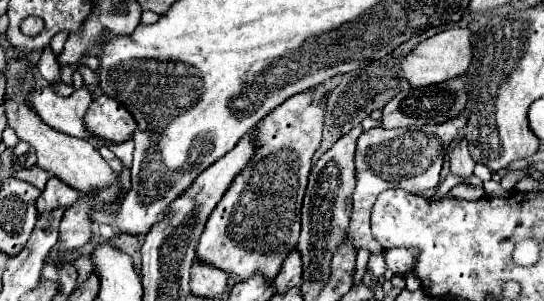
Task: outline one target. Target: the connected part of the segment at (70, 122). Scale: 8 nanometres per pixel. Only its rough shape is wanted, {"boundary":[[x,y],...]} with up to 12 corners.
{"boundary":[[52,86],[30,92],[30,106],[48,126],[94,140],[82,116],[92,96],[84,88],[68,98]]}

